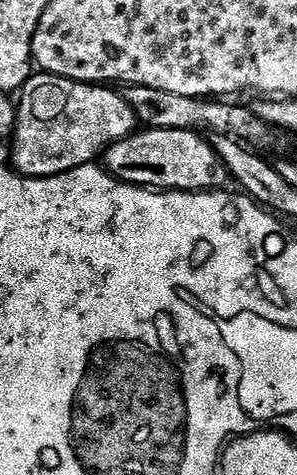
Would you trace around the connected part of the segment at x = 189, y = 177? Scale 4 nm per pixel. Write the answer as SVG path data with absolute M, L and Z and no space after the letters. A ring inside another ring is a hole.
M142 128L124 137L120 142L109 145L104 153L104 167L110 175L125 184L135 184L137 188L149 188L164 192L208 192L227 187L228 173L218 159L218 152L205 135L188 130L156 130Z

